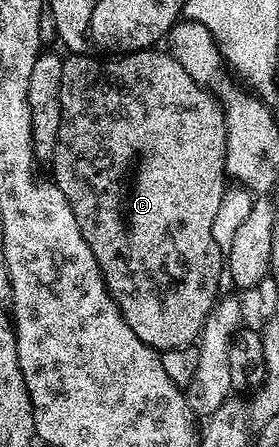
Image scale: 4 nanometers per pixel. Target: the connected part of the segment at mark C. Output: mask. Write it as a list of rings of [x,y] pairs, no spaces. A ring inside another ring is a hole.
[[[145,49],[117,54],[115,57],[97,57],[95,55],[69,54],[62,63],[61,77],[61,124],[58,130],[57,144],[50,162],[51,178],[62,189],[66,201],[70,201],[70,209],[74,209],[74,217],[78,220],[78,229],[82,237],[86,237],[86,245],[90,245],[90,253],[94,253],[94,261],[98,261],[98,269],[104,278],[104,284],[112,300],[118,305],[126,325],[134,329],[134,333],[146,345],[155,351],[169,351],[193,346],[200,338],[200,330],[204,322],[212,314],[212,306],[216,304],[220,287],[220,278],[226,267],[178,267],[176,261],[180,251],[176,249],[220,249],[214,241],[214,217],[218,214],[218,205],[222,205],[222,197],[226,190],[226,121],[224,110],[212,92],[200,87],[194,77],[182,69],[175,54],[168,55],[161,49]]]

